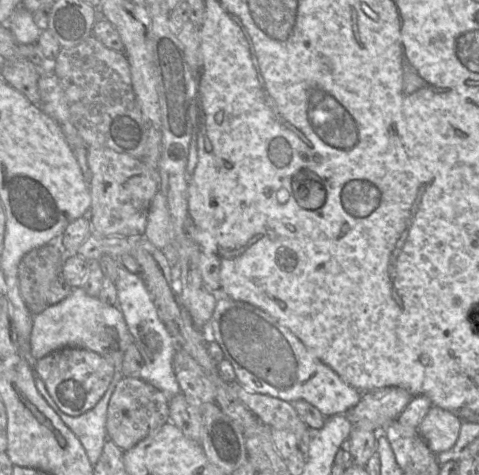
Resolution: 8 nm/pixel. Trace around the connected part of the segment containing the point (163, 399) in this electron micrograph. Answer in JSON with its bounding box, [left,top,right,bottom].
[106,376,170,451]

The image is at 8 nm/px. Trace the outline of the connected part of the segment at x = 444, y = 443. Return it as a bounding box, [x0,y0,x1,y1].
[417,405,461,455]

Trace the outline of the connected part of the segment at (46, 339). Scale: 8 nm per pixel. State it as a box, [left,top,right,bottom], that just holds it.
[29,288,134,370]

